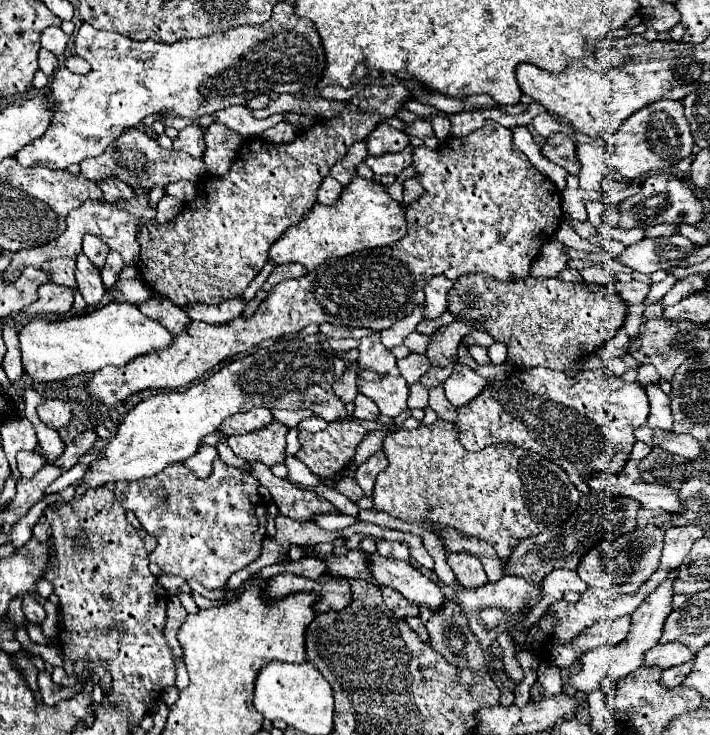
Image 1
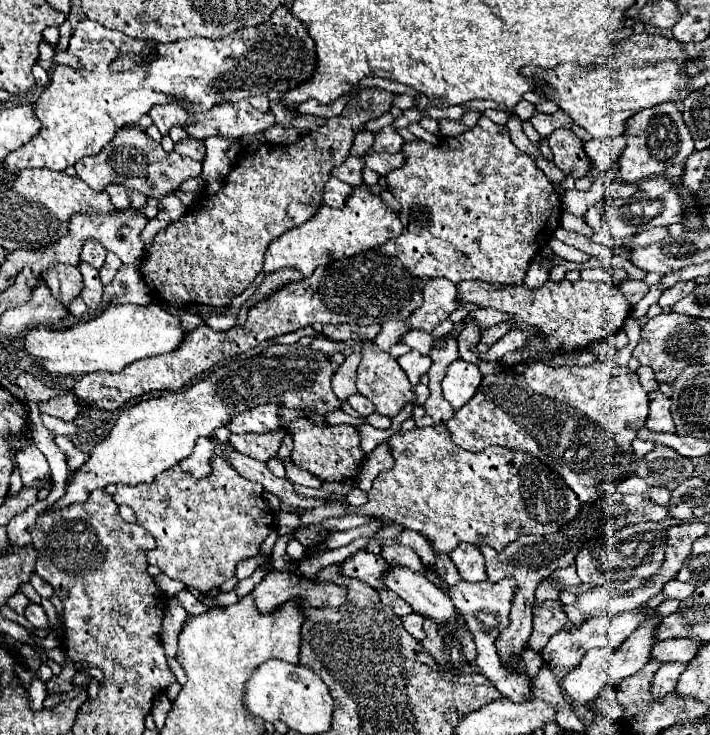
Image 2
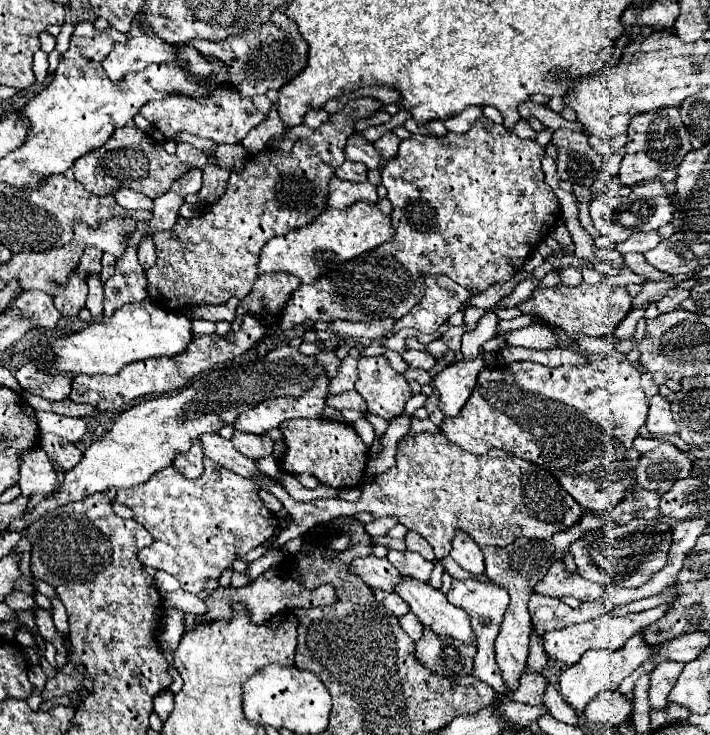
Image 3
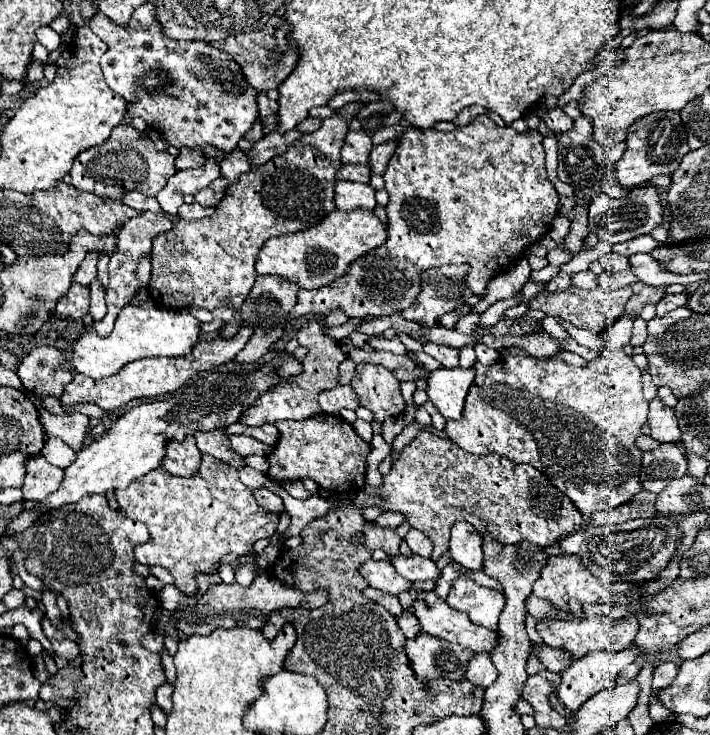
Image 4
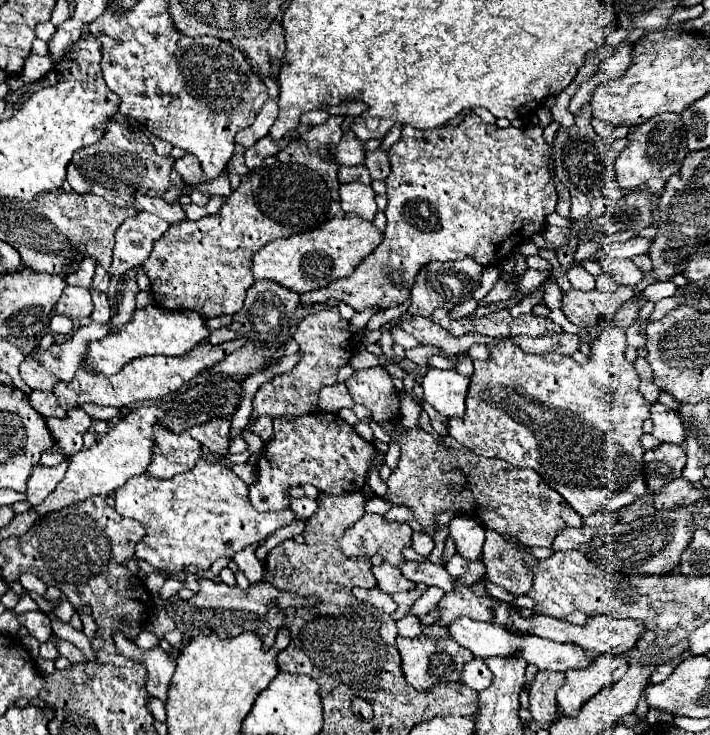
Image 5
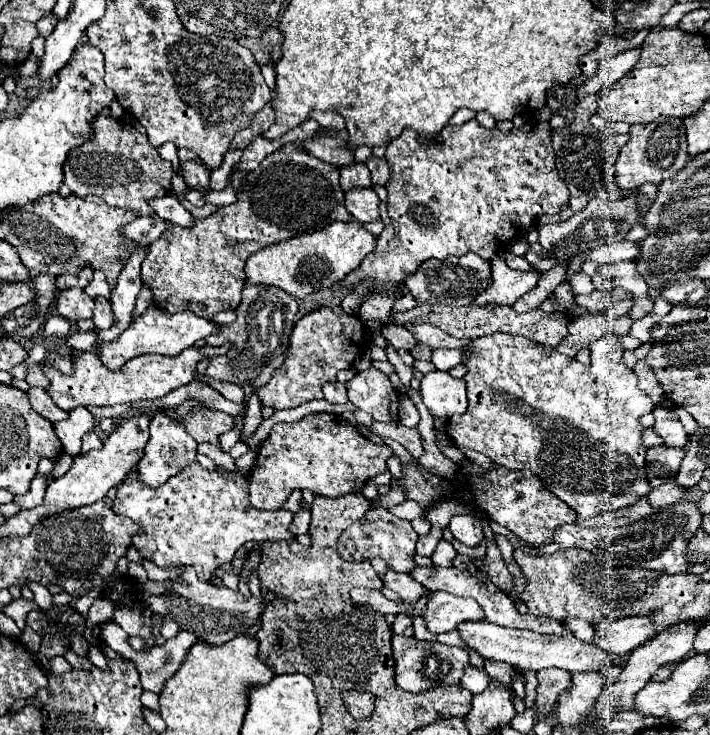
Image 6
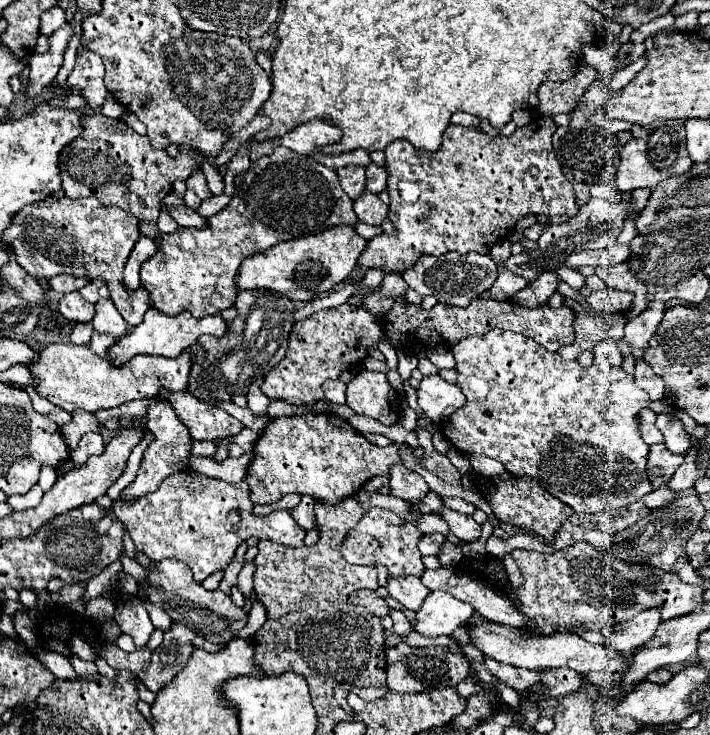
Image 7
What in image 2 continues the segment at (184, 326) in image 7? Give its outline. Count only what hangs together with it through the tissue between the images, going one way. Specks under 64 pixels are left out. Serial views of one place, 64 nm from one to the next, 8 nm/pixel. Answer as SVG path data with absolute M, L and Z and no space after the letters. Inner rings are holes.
M124 304L106 308L94 320L76 324L68 330L50 330L46 326L32 328L26 338L26 350L40 360L42 368L56 376L68 374L88 374L88 372L120 372L124 366L132 364L134 360L142 360L148 356L170 354L184 342L184 328L180 326L178 316L172 316L160 304Z

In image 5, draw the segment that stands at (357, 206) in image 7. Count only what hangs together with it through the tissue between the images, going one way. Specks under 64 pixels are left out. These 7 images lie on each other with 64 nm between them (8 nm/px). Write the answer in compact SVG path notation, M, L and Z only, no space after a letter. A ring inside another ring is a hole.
M360 182L340 186L340 204L346 214L356 214L362 220L374 220L376 216L376 192Z

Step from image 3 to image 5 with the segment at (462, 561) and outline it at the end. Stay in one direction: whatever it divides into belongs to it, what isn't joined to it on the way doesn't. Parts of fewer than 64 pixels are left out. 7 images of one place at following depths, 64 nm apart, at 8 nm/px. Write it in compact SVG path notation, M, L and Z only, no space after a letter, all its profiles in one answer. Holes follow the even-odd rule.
M456 516L454 520L450 520L450 536L454 538L456 544L456 552L462 554L468 560L478 560L482 546L484 546L484 528L468 518L468 516Z

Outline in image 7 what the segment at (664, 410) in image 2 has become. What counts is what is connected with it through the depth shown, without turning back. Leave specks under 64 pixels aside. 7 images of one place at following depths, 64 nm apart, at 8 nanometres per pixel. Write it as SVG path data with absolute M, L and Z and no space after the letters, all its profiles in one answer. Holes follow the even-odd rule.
M660 414L656 418L656 426L664 434L664 444L672 454L686 454L690 450L690 436L678 418Z

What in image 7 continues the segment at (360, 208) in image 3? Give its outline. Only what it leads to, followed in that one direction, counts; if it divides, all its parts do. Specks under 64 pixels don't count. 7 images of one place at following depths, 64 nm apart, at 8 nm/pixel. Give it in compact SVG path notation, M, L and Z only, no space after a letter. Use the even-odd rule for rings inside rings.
M352 226L330 228L330 230L324 230L322 234L296 238L292 242L280 242L264 252L254 254L252 258L246 258L240 264L236 274L238 292L266 288L286 296L292 302L296 300L310 302L320 294L330 292L336 284L344 282L350 276L364 246L366 246L366 240L360 238Z

